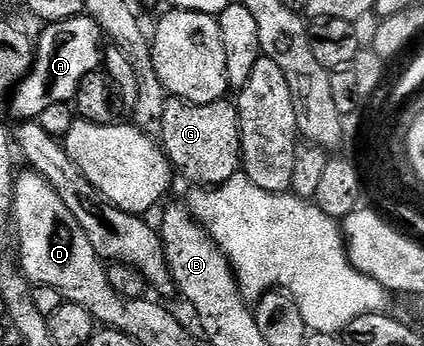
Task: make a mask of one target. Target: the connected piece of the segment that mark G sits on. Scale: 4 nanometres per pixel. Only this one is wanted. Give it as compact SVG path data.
M177 98L167 99L164 106L163 132L160 147L171 165L194 186L213 190L219 184L239 175L243 167L241 130L238 127L238 109L229 99L214 104L188 104Z

